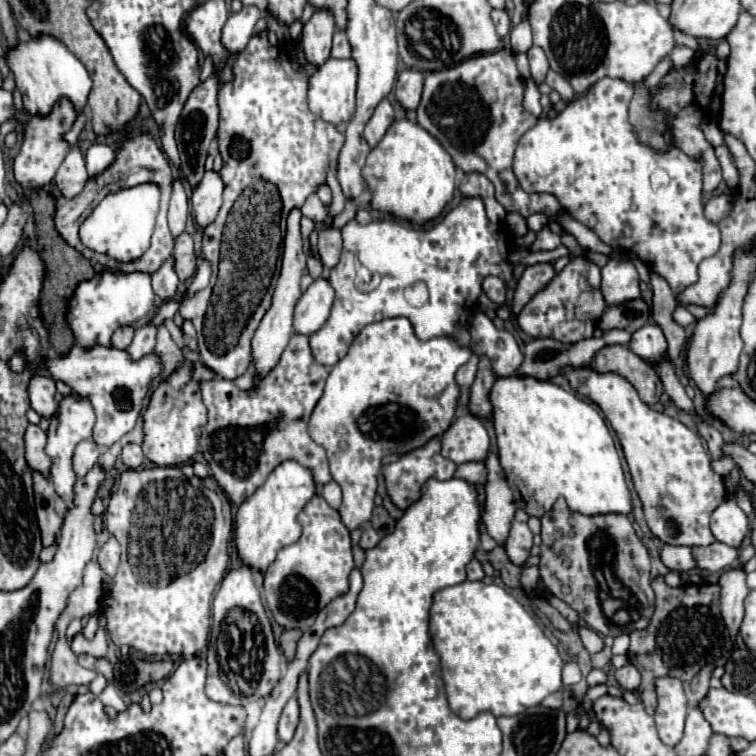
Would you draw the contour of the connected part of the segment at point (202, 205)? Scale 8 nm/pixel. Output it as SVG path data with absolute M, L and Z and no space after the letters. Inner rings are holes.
M207 171L201 179L201 185L193 189L191 205L195 213L195 221L199 227L207 227L217 217L217 211L221 207L221 193L223 193L223 181L219 173Z

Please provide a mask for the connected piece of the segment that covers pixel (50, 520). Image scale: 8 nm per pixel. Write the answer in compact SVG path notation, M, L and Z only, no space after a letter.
M33 473L33 489L35 489L35 511L41 529L41 541L43 547L51 547L57 543L57 537L61 533L67 503L55 493L53 483L45 479L41 473Z

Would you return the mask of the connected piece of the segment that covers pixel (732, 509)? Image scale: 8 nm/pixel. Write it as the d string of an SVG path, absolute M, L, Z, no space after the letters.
M735 499L723 501L711 513L711 533L717 541L729 547L739 547L743 543L749 533L749 521Z

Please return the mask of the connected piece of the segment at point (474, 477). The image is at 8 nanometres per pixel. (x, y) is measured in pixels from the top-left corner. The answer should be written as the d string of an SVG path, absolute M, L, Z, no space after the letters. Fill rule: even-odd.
M463 463L463 465L457 467L455 477L473 481L477 485L483 485L485 483L485 477L487 477L487 471L485 471L485 465L483 463Z

